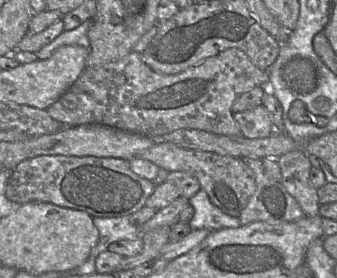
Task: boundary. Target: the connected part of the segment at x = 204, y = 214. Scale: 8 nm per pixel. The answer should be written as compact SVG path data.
M200 189L190 198L189 203L194 209L194 216L189 222L192 230L207 229L217 231L242 226L240 218L223 213L210 201L203 189Z

